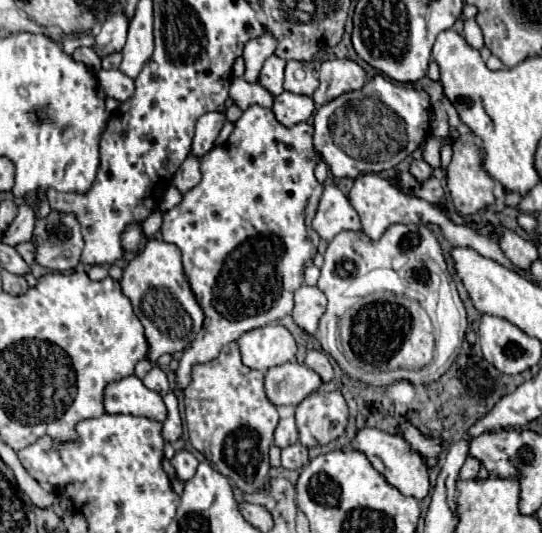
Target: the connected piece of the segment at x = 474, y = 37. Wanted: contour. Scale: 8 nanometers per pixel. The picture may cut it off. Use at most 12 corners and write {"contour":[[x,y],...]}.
{"contour":[[476,18],[464,20],[464,38],[472,48],[484,46]]}

